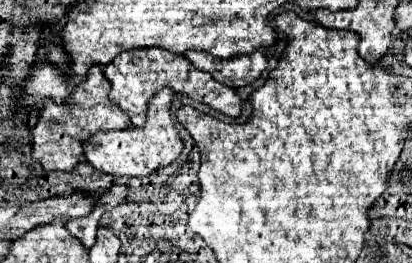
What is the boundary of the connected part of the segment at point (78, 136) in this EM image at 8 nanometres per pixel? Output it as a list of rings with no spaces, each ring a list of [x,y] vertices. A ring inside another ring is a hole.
[[[91,67],[87,79],[75,87],[71,105],[55,105],[53,101],[45,101],[45,109],[33,127],[33,159],[37,159],[45,171],[73,171],[77,163],[85,161],[83,145],[97,131],[111,129],[127,129],[131,127],[129,115],[125,115],[117,105],[109,101],[109,81],[103,75],[103,67]]]

